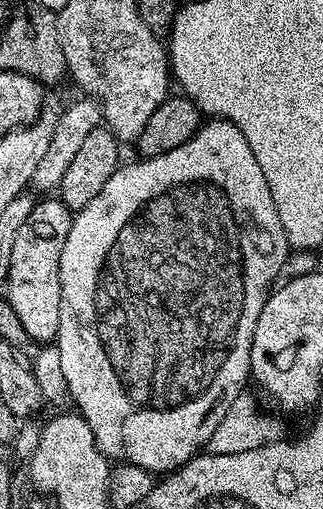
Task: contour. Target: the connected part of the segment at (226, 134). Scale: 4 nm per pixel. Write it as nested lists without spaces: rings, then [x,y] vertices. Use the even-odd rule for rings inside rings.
[[[222,118],[208,119],[195,133],[195,136],[189,138],[189,142],[177,146],[177,150],[169,150],[160,156],[148,156],[138,162],[140,164],[124,163],[116,168],[113,178],[109,178],[109,182],[105,182],[105,186],[101,186],[101,194],[97,194],[97,198],[93,198],[93,202],[89,202],[89,206],[85,206],[81,211],[74,213],[69,238],[65,238],[65,250],[61,250],[61,262],[59,263],[61,322],[59,323],[57,347],[61,354],[61,371],[65,374],[65,382],[67,383],[66,395],[75,399],[76,406],[74,405],[74,407],[77,409],[78,415],[83,417],[83,421],[87,423],[89,430],[93,430],[93,438],[100,450],[103,451],[104,456],[112,462],[126,462],[133,466],[141,466],[152,474],[170,474],[176,468],[180,468],[187,463],[191,457],[200,455],[206,449],[209,438],[213,438],[213,430],[217,430],[217,425],[221,422],[221,418],[225,418],[229,406],[233,406],[233,402],[246,389],[243,387],[246,386],[247,380],[249,384],[253,330],[257,326],[257,318],[261,318],[261,310],[265,306],[267,297],[271,295],[277,281],[280,279],[278,276],[282,274],[283,267],[284,270],[288,267],[289,245],[273,197],[269,192],[269,185],[265,182],[265,176],[261,172],[261,167],[257,164],[257,159],[253,158],[253,150],[249,146],[249,142],[245,142],[245,134],[241,134],[241,130],[237,130],[237,126],[233,122]]]

